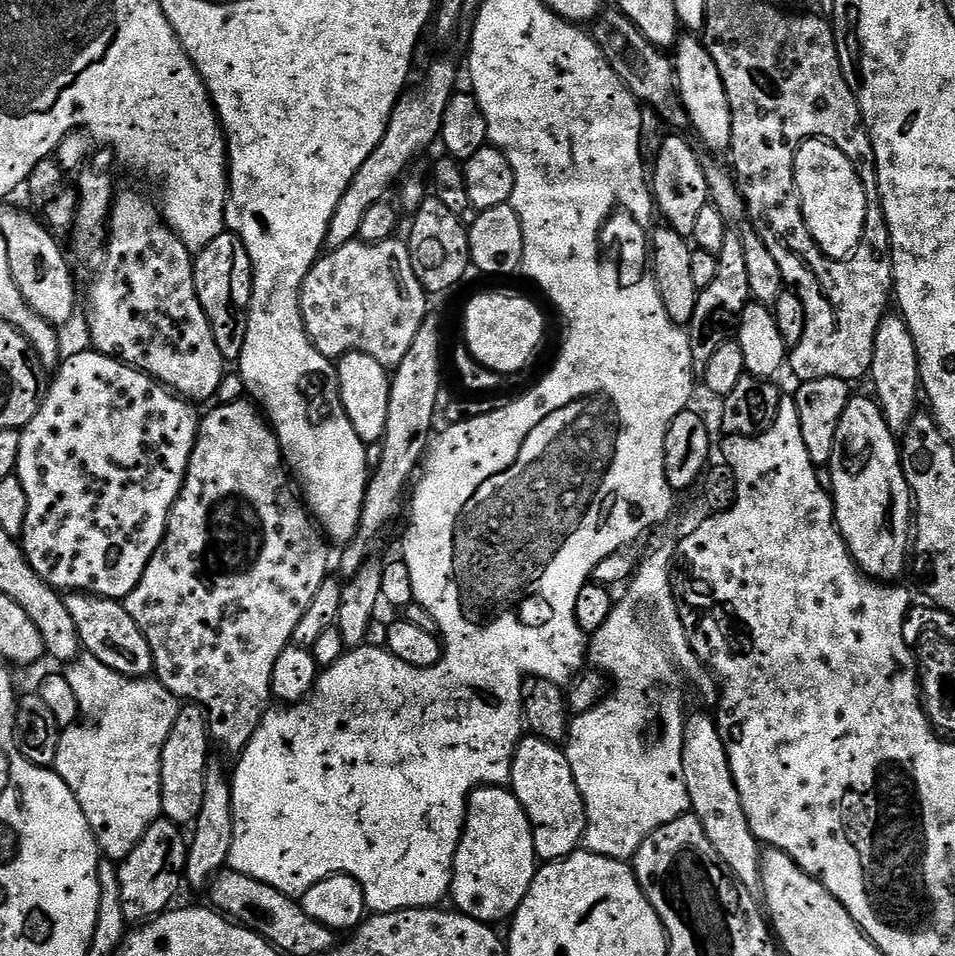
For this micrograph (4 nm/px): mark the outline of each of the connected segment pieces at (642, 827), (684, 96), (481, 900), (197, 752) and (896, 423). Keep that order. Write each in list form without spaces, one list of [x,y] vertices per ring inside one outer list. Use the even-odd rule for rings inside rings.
[[[660,548],[644,561],[641,559],[627,585],[629,588],[624,601],[621,604],[619,601],[604,625],[591,633],[595,667],[607,674],[611,683],[612,680],[616,683],[616,689],[613,692],[611,689],[593,708],[573,715],[568,726],[568,761],[570,770],[574,770],[574,782],[578,782],[578,790],[584,799],[584,813],[588,816],[583,847],[594,854],[625,862],[631,861],[638,846],[642,846],[642,842],[651,832],[658,830],[658,826],[674,822],[674,818],[685,815],[690,808],[682,764],[686,711],[684,676],[680,672],[696,680],[702,695],[715,697],[718,692],[717,681],[707,671],[700,672],[702,661],[692,653],[688,635],[684,633],[681,609],[672,595],[673,568],[674,556],[669,549],[667,552]],[[640,612],[648,612],[652,621],[640,616]]]
[[[696,34],[681,35],[674,45],[675,52],[674,88],[687,123],[692,123],[693,130],[708,143],[710,151],[727,153],[732,147],[732,115],[726,86],[722,82],[722,74],[718,74],[718,66],[714,66],[714,58],[710,58],[708,47]]]
[[[481,786],[468,798],[468,814],[464,818],[464,833],[460,835],[460,845],[452,867],[452,887],[450,900],[453,900],[455,911],[465,912],[470,918],[481,920],[489,926],[499,925],[499,920],[507,921],[515,916],[518,906],[534,882],[538,857],[534,850],[534,834],[528,821],[522,802],[504,786]]]
[[[185,703],[180,709],[178,718],[174,718],[174,730],[170,730],[166,746],[162,746],[160,810],[163,819],[181,826],[192,826],[195,825],[198,814],[202,814],[202,798],[206,795],[206,774],[210,759],[208,744],[210,745],[208,717],[204,709],[198,704]]]
[[[885,314],[878,326],[878,334],[874,334],[871,380],[876,387],[874,399],[880,405],[890,430],[894,434],[903,434],[910,426],[912,419],[918,415],[916,403],[922,400],[922,385],[916,343],[910,326],[899,314]]]

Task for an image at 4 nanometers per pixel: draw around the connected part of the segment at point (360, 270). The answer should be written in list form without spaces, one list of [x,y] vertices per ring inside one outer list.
[[[357,238],[346,246],[325,251],[306,274],[300,291],[302,322],[318,354],[333,362],[339,361],[347,352],[370,354],[370,358],[382,362],[389,370],[394,370],[398,362],[406,358],[406,350],[414,343],[418,326],[422,326],[424,317],[429,315],[428,300],[429,293],[425,292],[422,282],[418,282],[418,274],[414,274],[407,243],[400,238],[373,244]]]

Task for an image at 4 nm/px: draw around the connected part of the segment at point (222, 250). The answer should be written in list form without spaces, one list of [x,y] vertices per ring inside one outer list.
[[[225,230],[210,242],[210,246],[195,253],[192,269],[198,302],[202,302],[202,310],[210,322],[222,358],[225,362],[239,361],[242,346],[246,346],[246,326],[252,301],[252,263],[250,254],[246,254],[246,246],[234,233]]]

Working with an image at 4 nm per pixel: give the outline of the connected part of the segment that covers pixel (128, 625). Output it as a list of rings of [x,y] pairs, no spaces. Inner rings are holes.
[[[69,592],[64,596],[64,605],[66,610],[70,610],[70,618],[74,618],[74,626],[78,626],[80,643],[87,655],[98,658],[102,666],[110,666],[110,670],[118,670],[118,674],[123,676],[148,678],[153,675],[150,646],[142,630],[134,626],[134,618],[126,614],[121,601],[105,600],[86,592]]]

